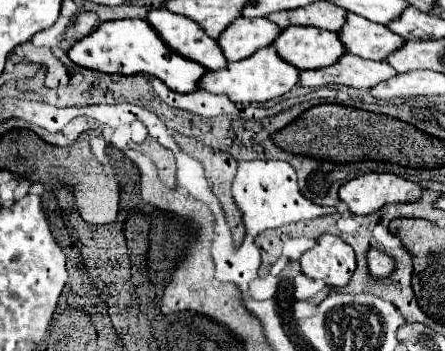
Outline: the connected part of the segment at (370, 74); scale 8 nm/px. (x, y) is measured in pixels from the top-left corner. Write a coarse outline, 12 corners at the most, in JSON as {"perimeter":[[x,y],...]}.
{"perimeter":[[341,55],[333,65],[301,71],[303,87],[369,89],[397,75],[385,61]]}

